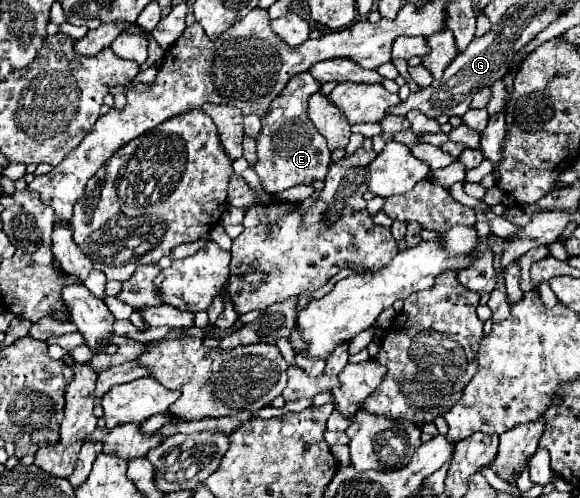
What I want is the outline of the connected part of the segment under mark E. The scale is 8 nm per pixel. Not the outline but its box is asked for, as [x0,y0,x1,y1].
[254,72,330,194]

